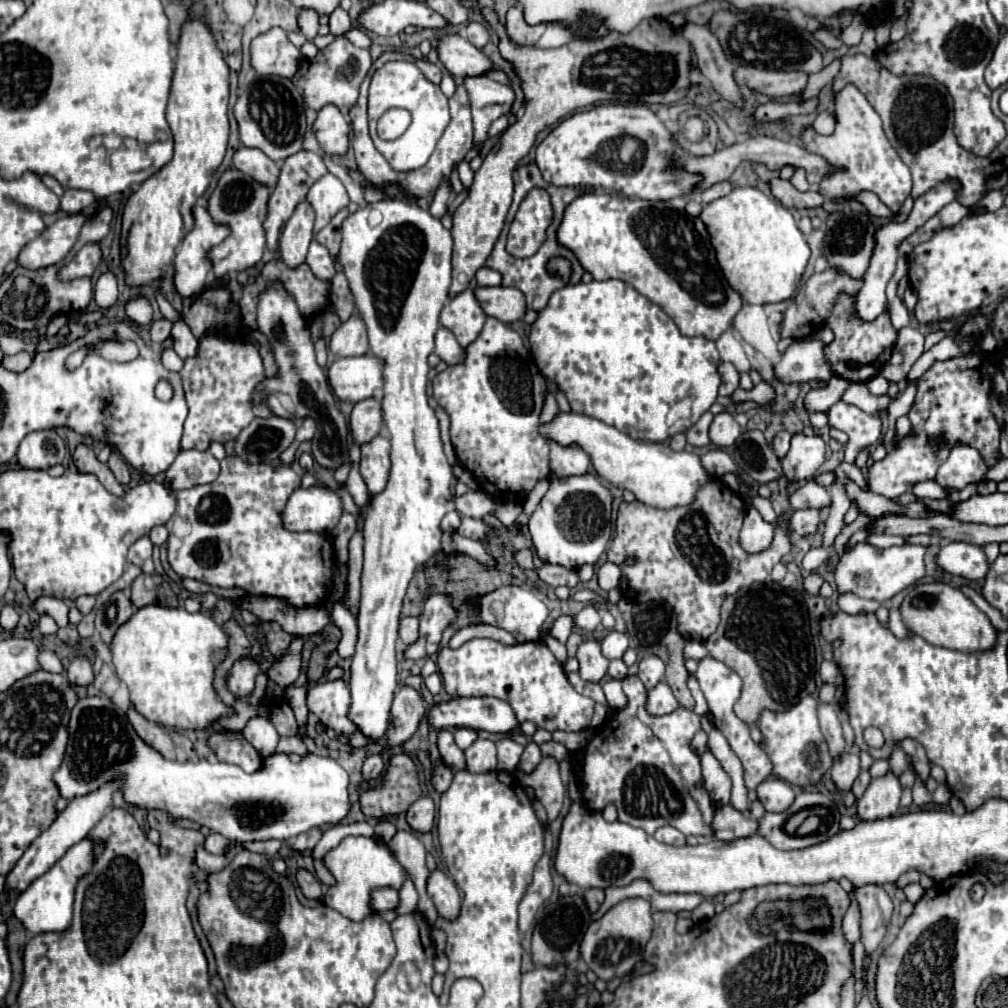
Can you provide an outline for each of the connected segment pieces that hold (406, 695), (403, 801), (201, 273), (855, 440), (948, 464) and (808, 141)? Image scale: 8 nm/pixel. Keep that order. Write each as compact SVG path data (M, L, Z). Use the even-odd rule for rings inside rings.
M401 687L395 693L391 707L391 727L387 731L387 747L403 745L419 727L425 715L425 703L411 687Z
M391 755L383 785L361 793L361 807L365 815L385 817L405 813L411 803L421 797L417 783L417 769L409 755Z
M195 205L193 207L193 219L195 219L195 225L193 229L185 235L185 239L181 241L179 249L177 249L177 255L175 255L175 275L173 275L173 281L175 281L175 289L177 293L187 299L187 297L193 297L197 293L201 293L206 286L208 287L212 283L214 277L212 272L212 265L209 265L209 259L207 259L207 251L225 241L225 237L229 235L229 229L225 229L225 225L215 225L207 213L205 207L199 207Z
M843 399L829 409L829 425L849 435L845 445L847 463L853 463L861 449L877 445L883 435L883 423L879 415L869 415L859 407L845 403Z
M955 445L949 451L945 463L939 465L935 481L943 489L963 489L969 483L979 483L991 467L985 463L983 455L969 445Z
M847 85L835 95L835 123L833 135L819 135L813 127L807 127L801 133L801 145L811 153L821 155L831 165L831 173L823 177L823 181L817 185L817 191L825 199L873 191L893 213L897 213L903 201L911 195L911 171L889 143L881 125L881 117L857 87Z

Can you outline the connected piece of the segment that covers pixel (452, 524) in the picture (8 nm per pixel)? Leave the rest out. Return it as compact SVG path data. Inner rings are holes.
M453 510L448 512L442 519L440 527L443 532L445 531L455 531L458 529L461 520L457 511Z

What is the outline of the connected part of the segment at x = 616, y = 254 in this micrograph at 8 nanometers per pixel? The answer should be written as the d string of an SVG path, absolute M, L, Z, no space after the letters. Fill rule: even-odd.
M591 191L591 193L581 193L579 197L575 197L567 207L565 207L565 213L563 213L563 221L557 229L557 243L563 245L565 249L569 249L571 253L575 253L575 257L579 259L581 267L585 271L589 271L593 275L593 279L621 279L629 285L633 285L641 295L649 297L653 303L661 305L661 309L665 309L665 313L669 313L669 317L675 319L677 327L681 329L681 333L685 335L703 335L707 339L719 339L719 335L723 331L727 331L731 327L731 319L735 317L735 313L741 309L743 301L727 301L727 295L729 295L729 287L727 287L727 281L719 269L719 263L715 259L715 251L709 243L709 235L707 235L707 229L705 225L697 219L697 217L689 217L687 221L687 215L683 211L679 211L677 207L673 207L669 201L643 201L643 199L627 199L627 197L621 197L619 193L609 193L609 191Z

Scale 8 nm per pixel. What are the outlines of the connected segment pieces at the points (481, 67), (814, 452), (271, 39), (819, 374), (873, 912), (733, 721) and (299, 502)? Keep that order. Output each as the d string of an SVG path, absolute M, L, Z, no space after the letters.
M443 35L437 43L437 55L445 69L457 77L483 75L485 71L495 69L491 59L461 35Z
M797 433L791 437L791 449L781 459L781 465L785 469L785 477L789 481L797 481L813 477L813 473L823 461L825 461L823 439L819 435L807 437L803 433Z
M273 27L251 41L251 65L259 75L291 79L299 69L301 53L281 27Z
M817 339L791 343L773 369L775 377L783 383L807 383L813 379L827 381L833 375L825 357L825 343Z
M865 885L865 889L853 889L861 909L861 941L871 953L877 949L885 935L885 927L893 913L893 903L883 887L879 885Z
M703 657L699 661L695 677L697 677L697 681L701 685L701 691L703 691L705 699L707 699L707 703L709 703L709 715L711 715L715 727L727 737L731 749L735 751L735 755L743 763L743 769L745 769L745 787L747 789L755 789L763 779L769 779L773 775L773 765L771 765L771 759L767 757L767 753L759 745L753 743L749 727L733 711L733 705L735 705L735 701L741 695L741 679L737 677L737 673L733 673L733 669L729 669L727 665L723 665L721 661L717 661L713 657Z
M299 487L287 501L283 521L289 531L313 531L329 535L341 513L341 499L333 491L321 487Z

